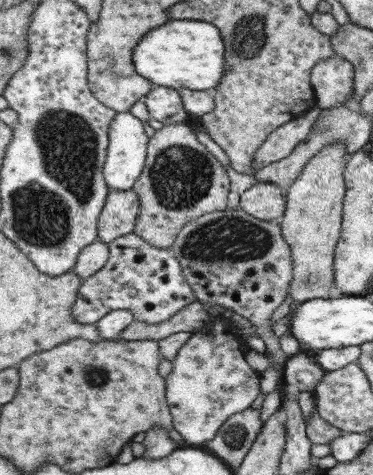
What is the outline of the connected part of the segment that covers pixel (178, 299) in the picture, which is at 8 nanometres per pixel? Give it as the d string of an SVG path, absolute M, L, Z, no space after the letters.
M132 233L108 242L107 246L109 254L104 265L83 279L77 289L71 307L75 322L94 324L108 312L128 310L133 313L133 320L155 324L196 300L168 249L154 247Z

